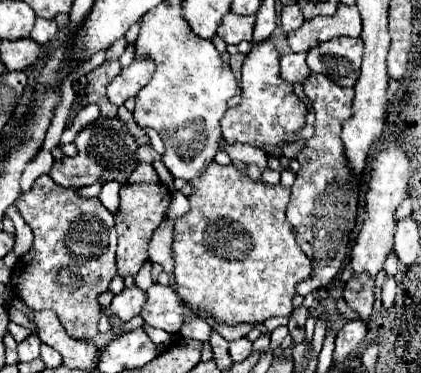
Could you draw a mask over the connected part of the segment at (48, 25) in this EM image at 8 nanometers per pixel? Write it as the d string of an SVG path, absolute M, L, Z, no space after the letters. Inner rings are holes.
M41 18L35 20L35 28L31 32L31 38L37 44L47 44L55 36L57 36L57 24L55 24L55 20L41 20Z

